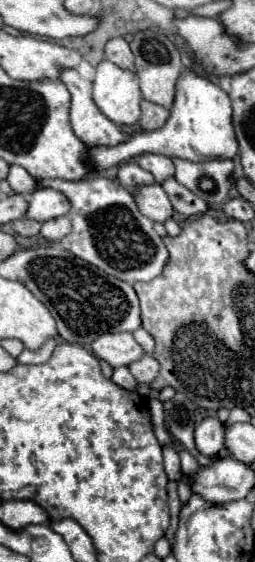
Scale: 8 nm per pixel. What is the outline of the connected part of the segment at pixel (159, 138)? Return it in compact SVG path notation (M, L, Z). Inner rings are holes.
M184 72L176 84L176 98L170 110L170 118L162 128L154 132L134 134L128 142L114 148L90 148L90 160L92 168L96 172L102 172L146 152L162 154L168 158L184 158L190 162L234 158L238 154L238 140L232 128L232 106L228 94L208 78L194 72Z

